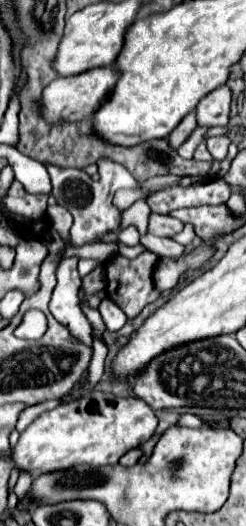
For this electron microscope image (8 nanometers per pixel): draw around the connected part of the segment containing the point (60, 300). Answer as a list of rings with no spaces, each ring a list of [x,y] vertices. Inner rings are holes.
[[[66,257],[60,261],[56,279],[58,285],[54,289],[50,301],[50,313],[58,323],[62,323],[76,341],[92,347],[92,327],[80,307],[80,275],[76,271],[78,257]]]

